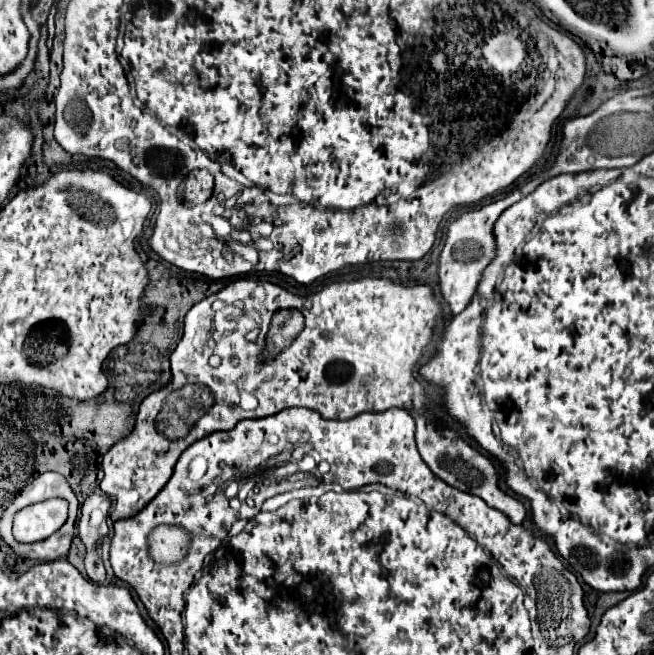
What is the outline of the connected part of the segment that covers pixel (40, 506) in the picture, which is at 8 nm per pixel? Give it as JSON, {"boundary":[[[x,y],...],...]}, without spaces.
{"boundary":[[[48,499],[20,509],[14,515],[12,533],[18,543],[36,543],[58,531],[68,517],[64,499]]]}

